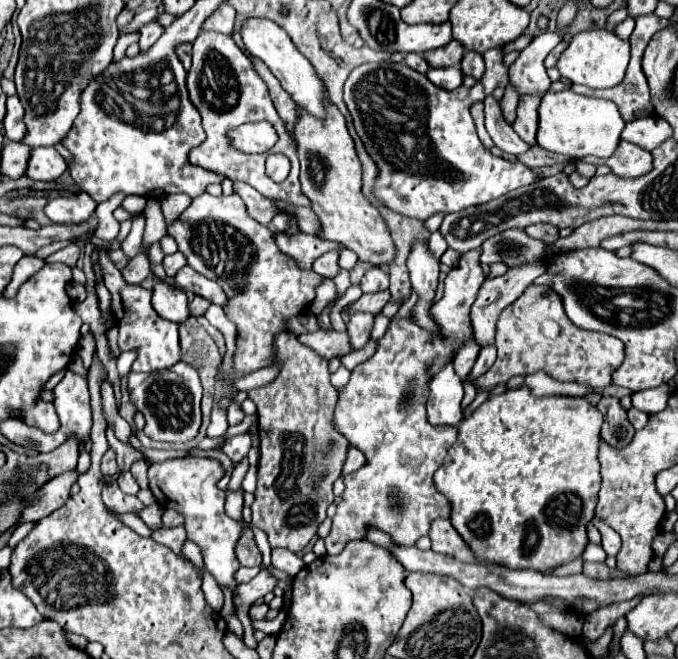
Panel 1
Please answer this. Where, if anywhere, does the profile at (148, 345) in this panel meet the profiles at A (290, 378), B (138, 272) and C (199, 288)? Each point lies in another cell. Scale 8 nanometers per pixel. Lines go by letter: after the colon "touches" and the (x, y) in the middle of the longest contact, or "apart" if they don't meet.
A: apart
B: touches (125, 281)
C: apart

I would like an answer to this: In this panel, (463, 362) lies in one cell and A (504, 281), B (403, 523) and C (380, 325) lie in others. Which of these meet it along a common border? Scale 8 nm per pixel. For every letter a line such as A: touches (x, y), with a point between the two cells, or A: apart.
A: touches (477, 342)
B: touches (461, 347)
C: apart

